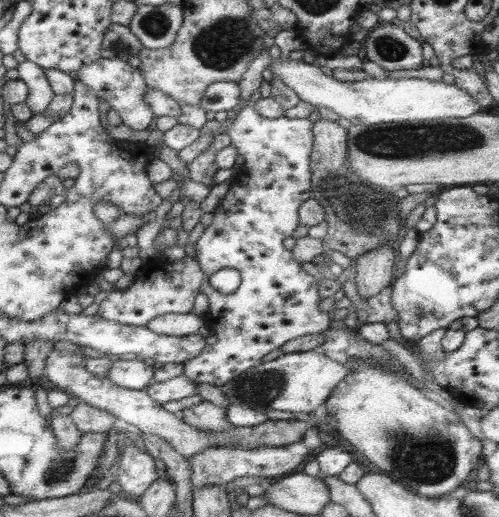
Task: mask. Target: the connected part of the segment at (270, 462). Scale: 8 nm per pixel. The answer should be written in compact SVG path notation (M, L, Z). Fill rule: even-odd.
M302 440L278 447L258 446L256 448L224 447L216 446L203 449L189 459L190 463L190 485L191 489L200 485L223 486L228 481L243 475L261 476L266 480L273 480L277 477L291 473L300 464L305 464L311 457L311 450L306 448Z

